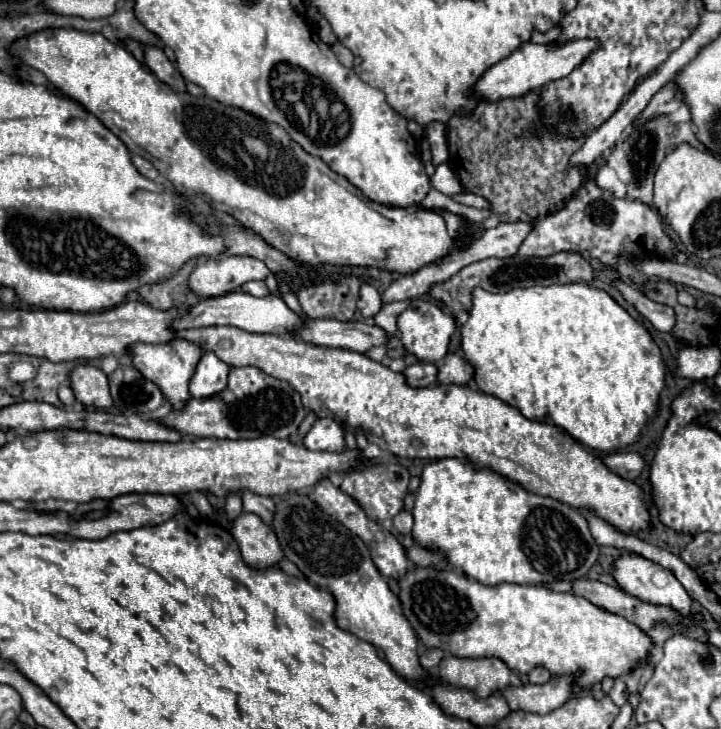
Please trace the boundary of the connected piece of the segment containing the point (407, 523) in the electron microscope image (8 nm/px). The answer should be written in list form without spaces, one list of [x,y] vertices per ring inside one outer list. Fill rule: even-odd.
[[[401,511],[395,519],[393,519],[393,527],[397,531],[399,537],[405,537],[411,533],[411,527],[413,527],[413,515],[407,513],[407,511]]]

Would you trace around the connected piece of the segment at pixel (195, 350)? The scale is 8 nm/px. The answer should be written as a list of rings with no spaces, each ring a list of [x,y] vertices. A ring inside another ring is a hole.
[[[175,337],[167,343],[157,343],[157,345],[149,345],[149,343],[133,343],[129,347],[129,357],[131,357],[131,365],[149,381],[153,381],[163,395],[169,399],[169,403],[175,405],[183,405],[183,401],[187,401],[189,393],[187,393],[187,381],[191,379],[191,373],[195,371],[195,361],[199,361],[199,357],[203,355],[203,349],[199,347],[199,343],[187,341],[183,337]]]

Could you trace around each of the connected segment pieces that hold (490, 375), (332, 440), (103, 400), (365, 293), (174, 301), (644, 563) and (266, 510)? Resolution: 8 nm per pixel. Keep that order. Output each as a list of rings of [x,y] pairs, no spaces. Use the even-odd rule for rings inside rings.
[[[587,283],[515,287],[507,293],[489,293],[477,287],[469,319],[461,325],[461,349],[475,365],[475,383],[483,393],[517,407],[531,421],[559,427],[599,451],[635,443],[665,387],[665,363],[649,331],[609,293]]]
[[[329,417],[317,419],[305,433],[303,445],[311,451],[343,451],[343,427]]]
[[[85,363],[77,365],[71,375],[71,389],[75,393],[75,399],[83,403],[85,407],[97,407],[97,409],[109,409],[113,405],[111,395],[109,395],[109,385],[107,385],[107,375]]]
[[[363,283],[361,285],[361,291],[359,291],[357,307],[359,307],[359,311],[361,311],[361,315],[365,319],[375,317],[375,313],[381,309],[381,295],[379,295],[379,291],[373,285]]]
[[[189,261],[175,273],[169,281],[159,283],[159,285],[145,285],[139,289],[141,297],[155,309],[173,309],[173,307],[183,307],[185,305],[185,295],[189,293],[187,289],[187,277],[193,271],[195,261]]]
[[[623,555],[623,557],[619,557],[617,561],[615,561],[615,573],[613,573],[613,577],[617,579],[617,583],[619,583],[619,587],[625,591],[625,593],[629,593],[629,595],[633,595],[633,597],[637,597],[637,599],[641,599],[641,601],[645,601],[645,603],[653,603],[653,605],[663,605],[663,607],[671,607],[671,609],[675,609],[681,617],[689,617],[693,611],[693,599],[689,597],[689,593],[685,591],[685,587],[675,579],[675,575],[671,573],[671,571],[667,571],[667,569],[663,569],[659,563],[655,563],[655,561],[649,561],[649,559],[645,559],[645,557],[641,557],[641,555]]]
[[[251,491],[241,493],[243,499],[243,511],[259,515],[267,525],[271,525],[271,513],[275,511],[275,501],[271,497],[261,497]]]

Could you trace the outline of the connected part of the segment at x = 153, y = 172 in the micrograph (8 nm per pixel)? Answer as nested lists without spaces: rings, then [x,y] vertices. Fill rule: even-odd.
[[[139,155],[133,157],[133,165],[137,167],[137,171],[139,171],[141,175],[145,175],[145,177],[149,177],[149,179],[157,179],[157,177],[159,177],[159,171],[157,171],[147,159],[143,159],[143,157],[139,157]]]

